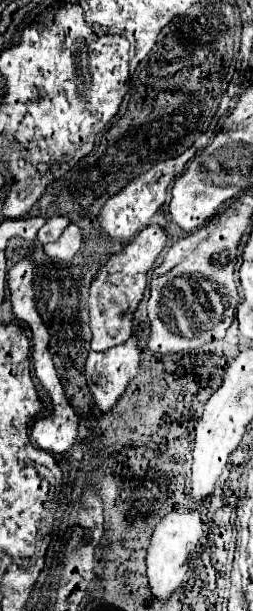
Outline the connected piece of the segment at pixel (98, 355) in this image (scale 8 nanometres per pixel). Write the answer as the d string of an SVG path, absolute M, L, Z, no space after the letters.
M131 336L125 344L113 346L103 352L89 352L85 362L85 378L95 398L95 406L101 412L109 412L115 406L117 398L125 392L129 382L139 374L139 366L141 366L141 352L137 348L137 336Z

